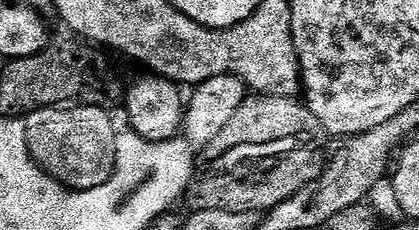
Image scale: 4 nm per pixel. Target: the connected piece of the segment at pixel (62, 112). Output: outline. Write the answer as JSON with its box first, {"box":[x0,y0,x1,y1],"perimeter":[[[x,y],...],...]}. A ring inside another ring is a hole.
{"box":[25,105,119,191],"perimeter":[[[59,105],[56,107],[42,107],[39,111],[32,111],[25,116],[28,149],[32,157],[56,181],[63,183],[71,191],[87,191],[96,189],[96,185],[104,185],[114,176],[114,166],[118,160],[119,132],[114,131],[114,123],[110,115],[98,105]]]}

